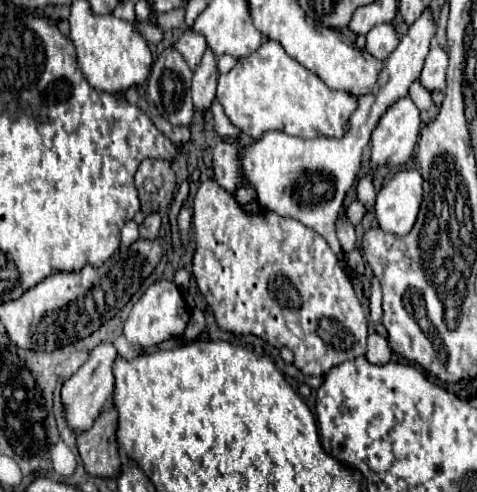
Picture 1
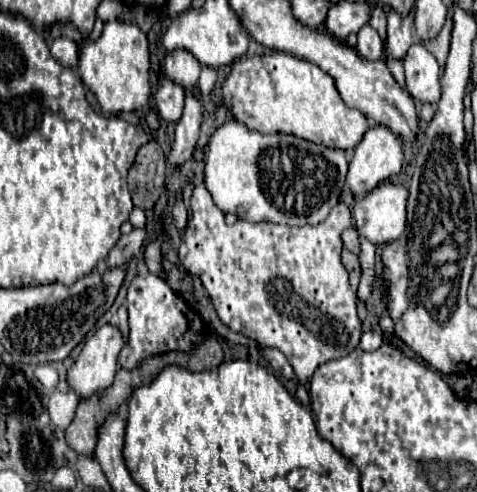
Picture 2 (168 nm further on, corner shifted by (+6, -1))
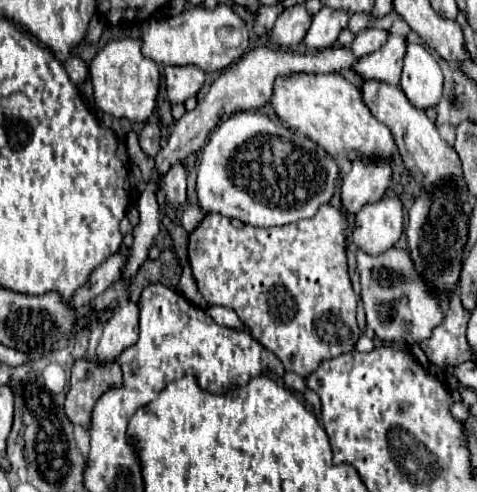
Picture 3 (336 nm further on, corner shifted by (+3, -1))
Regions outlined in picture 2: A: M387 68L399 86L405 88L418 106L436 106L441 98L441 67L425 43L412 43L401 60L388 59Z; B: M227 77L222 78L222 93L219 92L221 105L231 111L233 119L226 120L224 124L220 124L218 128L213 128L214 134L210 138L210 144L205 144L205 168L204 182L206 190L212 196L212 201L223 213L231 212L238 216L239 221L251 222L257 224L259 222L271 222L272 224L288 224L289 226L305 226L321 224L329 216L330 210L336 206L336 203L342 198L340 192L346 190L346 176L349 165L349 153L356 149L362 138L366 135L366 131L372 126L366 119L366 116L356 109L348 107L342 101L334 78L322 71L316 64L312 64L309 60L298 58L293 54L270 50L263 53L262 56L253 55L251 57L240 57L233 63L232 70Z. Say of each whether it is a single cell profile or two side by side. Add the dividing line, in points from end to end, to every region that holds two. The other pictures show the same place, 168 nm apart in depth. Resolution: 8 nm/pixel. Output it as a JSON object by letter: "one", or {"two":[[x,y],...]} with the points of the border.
{"A":{"two":[[401,60],[403,74],[405,87]]},"B":{"two":[[233,119],[265,133],[288,133],[349,152]]}}

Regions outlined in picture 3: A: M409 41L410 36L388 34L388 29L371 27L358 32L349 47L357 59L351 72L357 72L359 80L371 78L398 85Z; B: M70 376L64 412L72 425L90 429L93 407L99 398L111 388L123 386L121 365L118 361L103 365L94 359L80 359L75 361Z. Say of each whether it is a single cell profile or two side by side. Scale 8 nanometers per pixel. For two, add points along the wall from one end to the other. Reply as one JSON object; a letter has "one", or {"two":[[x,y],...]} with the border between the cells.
{"A":{"two":[[388,34],[384,42],[375,51],[357,59]]},"B":"one"}

